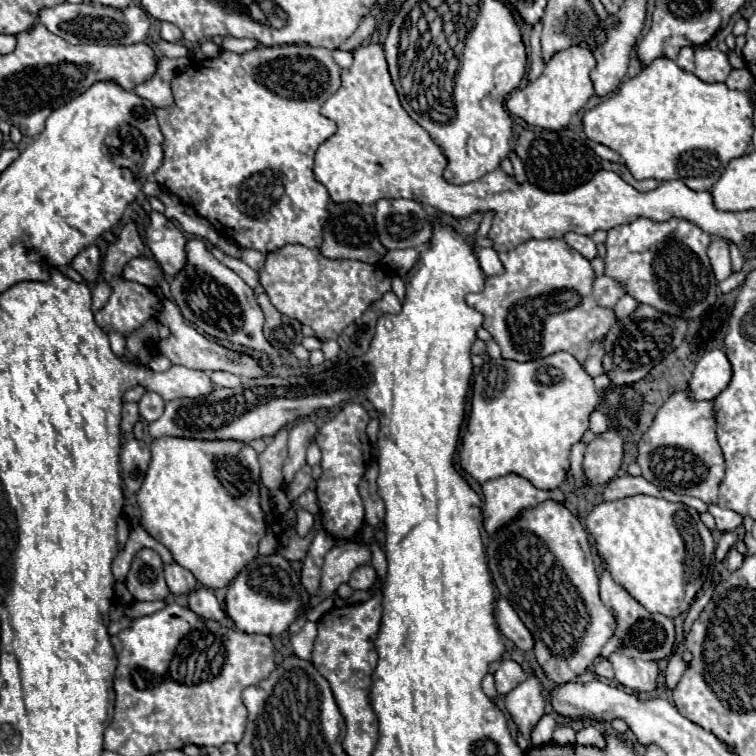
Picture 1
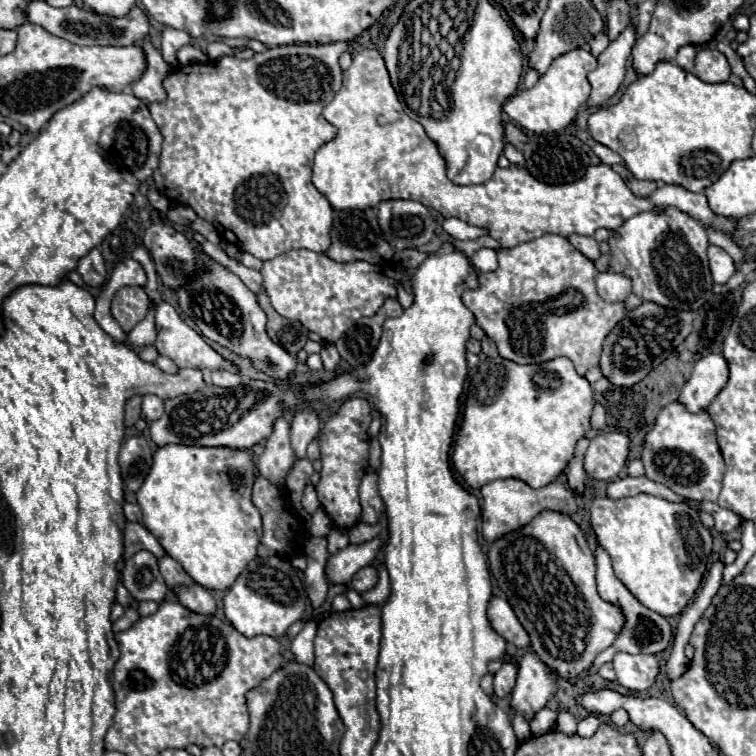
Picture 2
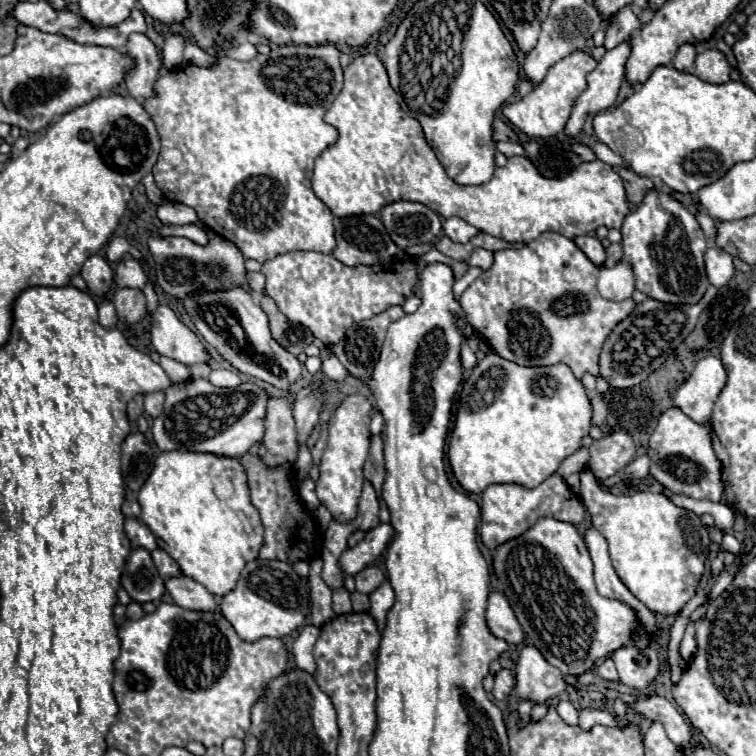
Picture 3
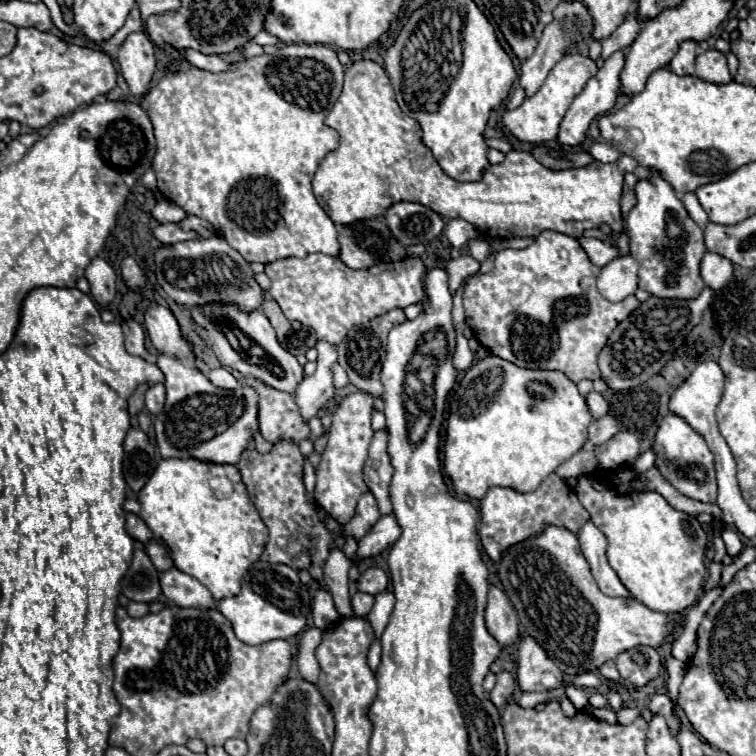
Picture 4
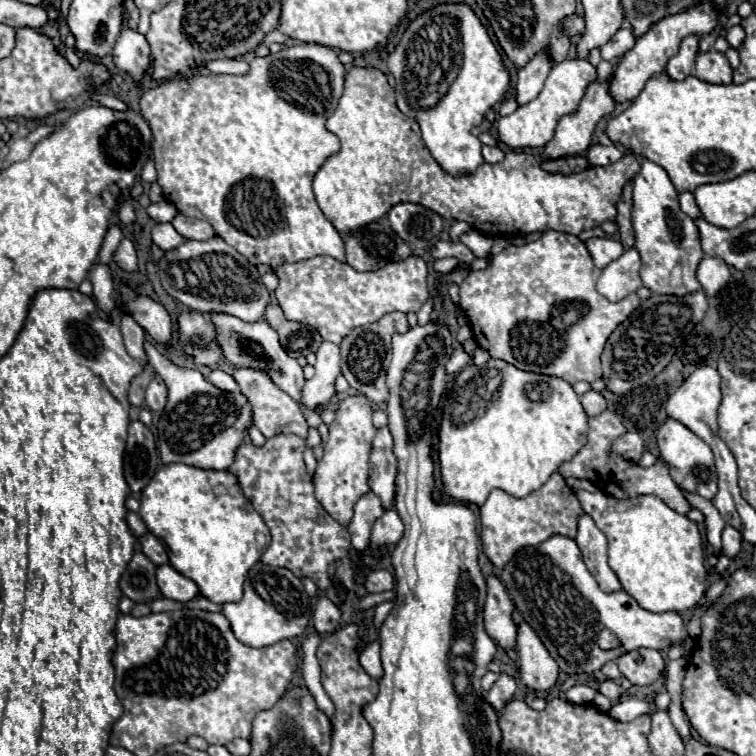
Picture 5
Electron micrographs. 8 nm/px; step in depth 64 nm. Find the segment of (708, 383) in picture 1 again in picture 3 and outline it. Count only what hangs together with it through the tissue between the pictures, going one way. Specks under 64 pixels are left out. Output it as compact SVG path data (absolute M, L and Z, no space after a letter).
M708 356L700 360L692 376L676 390L674 406L698 424L710 426L712 406L726 384L726 372L720 358Z

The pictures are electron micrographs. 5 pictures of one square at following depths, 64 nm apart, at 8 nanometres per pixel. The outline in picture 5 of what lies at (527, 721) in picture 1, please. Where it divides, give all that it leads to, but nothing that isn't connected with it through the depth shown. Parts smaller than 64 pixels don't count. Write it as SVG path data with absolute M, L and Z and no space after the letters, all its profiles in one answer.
M528 622L518 626L518 656L520 656L520 676L530 690L546 690L558 680L558 664L548 654L536 632Z

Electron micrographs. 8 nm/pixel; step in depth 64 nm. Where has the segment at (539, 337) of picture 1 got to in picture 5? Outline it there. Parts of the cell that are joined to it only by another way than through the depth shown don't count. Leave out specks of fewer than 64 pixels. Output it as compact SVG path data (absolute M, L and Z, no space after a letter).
M546 230L540 240L524 246L508 246L486 270L474 270L468 280L460 284L460 306L468 316L474 340L478 346L490 352L492 358L504 360L520 370L558 376L566 382L594 382L602 378L600 356L612 330L624 322L638 306L638 294L630 294L626 300L610 302L596 290L600 270L592 264L592 256L586 244L572 234Z

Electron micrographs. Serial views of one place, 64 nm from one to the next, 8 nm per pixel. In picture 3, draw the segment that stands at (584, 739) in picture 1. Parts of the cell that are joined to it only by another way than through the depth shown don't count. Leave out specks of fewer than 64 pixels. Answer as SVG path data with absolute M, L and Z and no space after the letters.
M582 708L580 710L580 722L578 726L588 730L594 724L610 724L608 720L618 720L616 714L610 714L608 710L596 710L596 708Z

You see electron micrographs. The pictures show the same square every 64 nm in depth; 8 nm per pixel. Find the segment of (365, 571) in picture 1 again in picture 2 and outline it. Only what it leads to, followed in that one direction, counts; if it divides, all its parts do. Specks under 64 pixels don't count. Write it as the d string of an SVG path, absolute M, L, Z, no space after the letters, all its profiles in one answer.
M366 566L362 570L358 570L352 578L352 586L358 592L368 592L370 588L374 588L378 582L378 570L374 566Z

